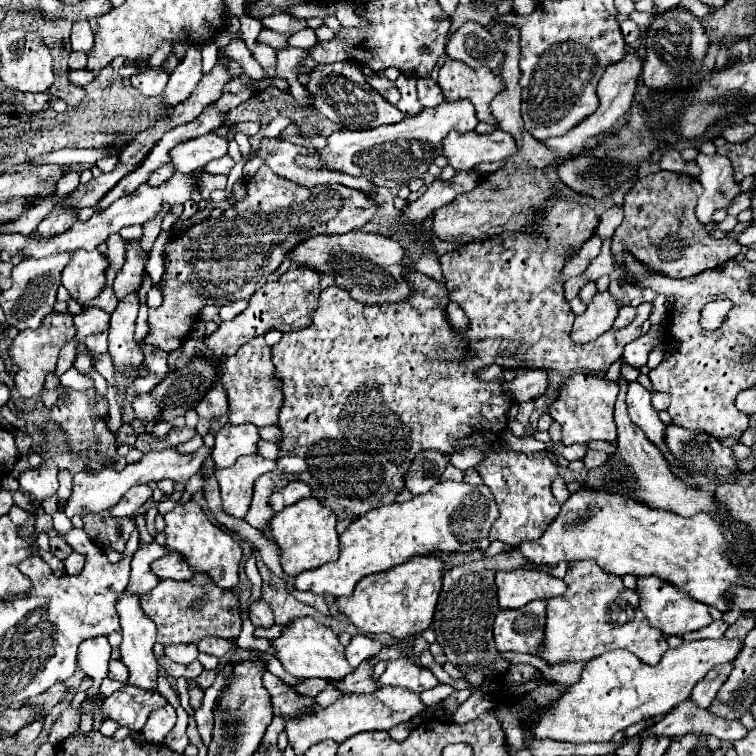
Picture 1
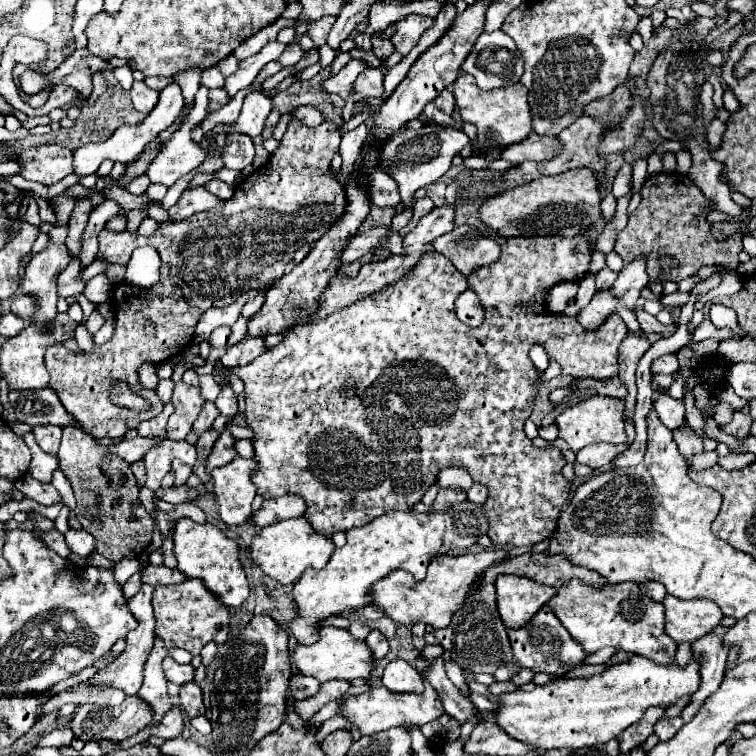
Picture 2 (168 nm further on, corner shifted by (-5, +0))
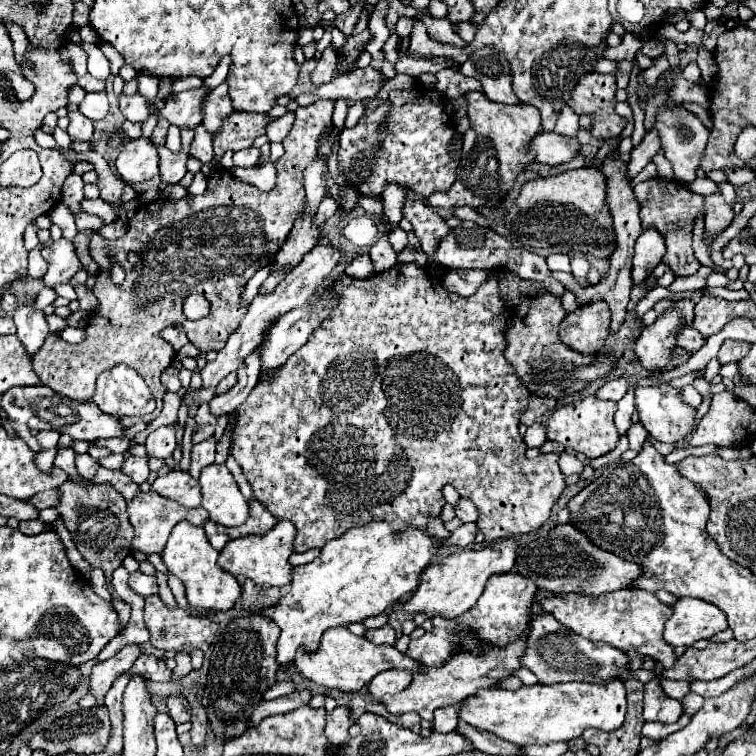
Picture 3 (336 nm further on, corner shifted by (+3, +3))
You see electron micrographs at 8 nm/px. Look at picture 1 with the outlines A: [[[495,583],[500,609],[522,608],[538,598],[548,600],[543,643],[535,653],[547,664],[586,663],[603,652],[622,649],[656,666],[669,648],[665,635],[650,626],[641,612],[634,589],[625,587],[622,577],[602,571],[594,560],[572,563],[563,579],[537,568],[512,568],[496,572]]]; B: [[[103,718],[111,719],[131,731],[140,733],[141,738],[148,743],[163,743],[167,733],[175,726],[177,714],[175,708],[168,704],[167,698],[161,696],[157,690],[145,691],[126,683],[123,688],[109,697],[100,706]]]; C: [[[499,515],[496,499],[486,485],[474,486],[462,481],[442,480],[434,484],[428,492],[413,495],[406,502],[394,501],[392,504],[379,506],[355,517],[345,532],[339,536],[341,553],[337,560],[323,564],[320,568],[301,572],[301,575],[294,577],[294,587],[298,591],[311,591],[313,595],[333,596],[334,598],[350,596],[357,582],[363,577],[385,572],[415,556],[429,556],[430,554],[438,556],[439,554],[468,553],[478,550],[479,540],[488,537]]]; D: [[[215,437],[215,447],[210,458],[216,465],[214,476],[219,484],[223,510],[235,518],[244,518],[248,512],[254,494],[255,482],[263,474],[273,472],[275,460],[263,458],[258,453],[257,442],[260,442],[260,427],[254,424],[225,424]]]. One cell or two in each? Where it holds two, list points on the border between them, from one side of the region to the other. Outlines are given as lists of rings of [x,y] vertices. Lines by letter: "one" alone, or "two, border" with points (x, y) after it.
A: two, border (562, 579), (566, 585), (564, 591), (548, 600)
B: two, border (167, 703), (155, 709), (147, 717), (139, 730), (140, 732)
C: one
D: two, border (256, 454), (241, 456), (231, 465), (216, 469)

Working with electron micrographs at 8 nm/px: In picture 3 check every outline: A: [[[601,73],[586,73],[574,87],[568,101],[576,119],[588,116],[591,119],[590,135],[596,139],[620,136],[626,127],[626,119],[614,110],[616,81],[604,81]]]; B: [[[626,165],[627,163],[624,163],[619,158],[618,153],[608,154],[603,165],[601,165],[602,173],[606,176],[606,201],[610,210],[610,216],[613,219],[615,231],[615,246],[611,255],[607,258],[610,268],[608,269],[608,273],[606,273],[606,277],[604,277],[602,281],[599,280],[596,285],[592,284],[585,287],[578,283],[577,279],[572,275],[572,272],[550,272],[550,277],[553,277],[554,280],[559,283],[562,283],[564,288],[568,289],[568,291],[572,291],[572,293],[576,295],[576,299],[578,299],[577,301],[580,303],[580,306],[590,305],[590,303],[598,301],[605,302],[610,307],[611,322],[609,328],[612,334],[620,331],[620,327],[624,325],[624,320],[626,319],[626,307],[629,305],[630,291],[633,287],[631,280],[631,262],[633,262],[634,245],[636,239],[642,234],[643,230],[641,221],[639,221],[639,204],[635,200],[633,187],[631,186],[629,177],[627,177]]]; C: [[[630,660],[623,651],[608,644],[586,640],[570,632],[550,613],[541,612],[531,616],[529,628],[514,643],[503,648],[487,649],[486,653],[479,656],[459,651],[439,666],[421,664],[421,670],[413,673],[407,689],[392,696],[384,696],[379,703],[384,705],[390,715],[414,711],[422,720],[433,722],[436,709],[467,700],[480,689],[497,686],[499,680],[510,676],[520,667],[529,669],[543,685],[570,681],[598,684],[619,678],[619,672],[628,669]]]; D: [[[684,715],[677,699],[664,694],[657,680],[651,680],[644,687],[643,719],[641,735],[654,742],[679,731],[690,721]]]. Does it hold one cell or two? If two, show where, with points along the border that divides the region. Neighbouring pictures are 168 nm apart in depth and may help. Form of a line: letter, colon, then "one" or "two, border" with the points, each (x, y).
A: one
B: one
C: two, border (528, 629), (522, 654), (519, 657), (521, 666)
D: two, border (683, 714), (675, 722), (669, 724), (657, 721), (645, 722)

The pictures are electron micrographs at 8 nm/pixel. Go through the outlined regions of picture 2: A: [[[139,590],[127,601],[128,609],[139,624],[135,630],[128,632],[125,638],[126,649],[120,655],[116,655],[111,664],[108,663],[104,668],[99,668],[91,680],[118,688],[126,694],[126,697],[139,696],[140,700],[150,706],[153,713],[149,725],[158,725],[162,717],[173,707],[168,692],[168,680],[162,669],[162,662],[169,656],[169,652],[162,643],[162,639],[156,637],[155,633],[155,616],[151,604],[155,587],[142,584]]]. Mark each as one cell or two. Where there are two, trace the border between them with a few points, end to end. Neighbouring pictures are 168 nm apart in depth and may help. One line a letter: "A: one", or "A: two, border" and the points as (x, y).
A: two, border (156, 637), (145, 659), (142, 682), (137, 694)

